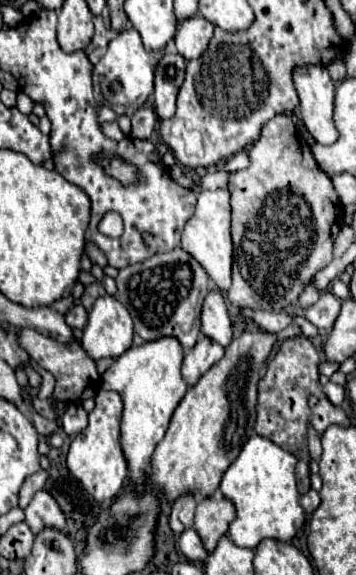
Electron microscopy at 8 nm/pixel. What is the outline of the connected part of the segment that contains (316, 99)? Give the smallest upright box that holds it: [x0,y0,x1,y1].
[292,66,338,144]

